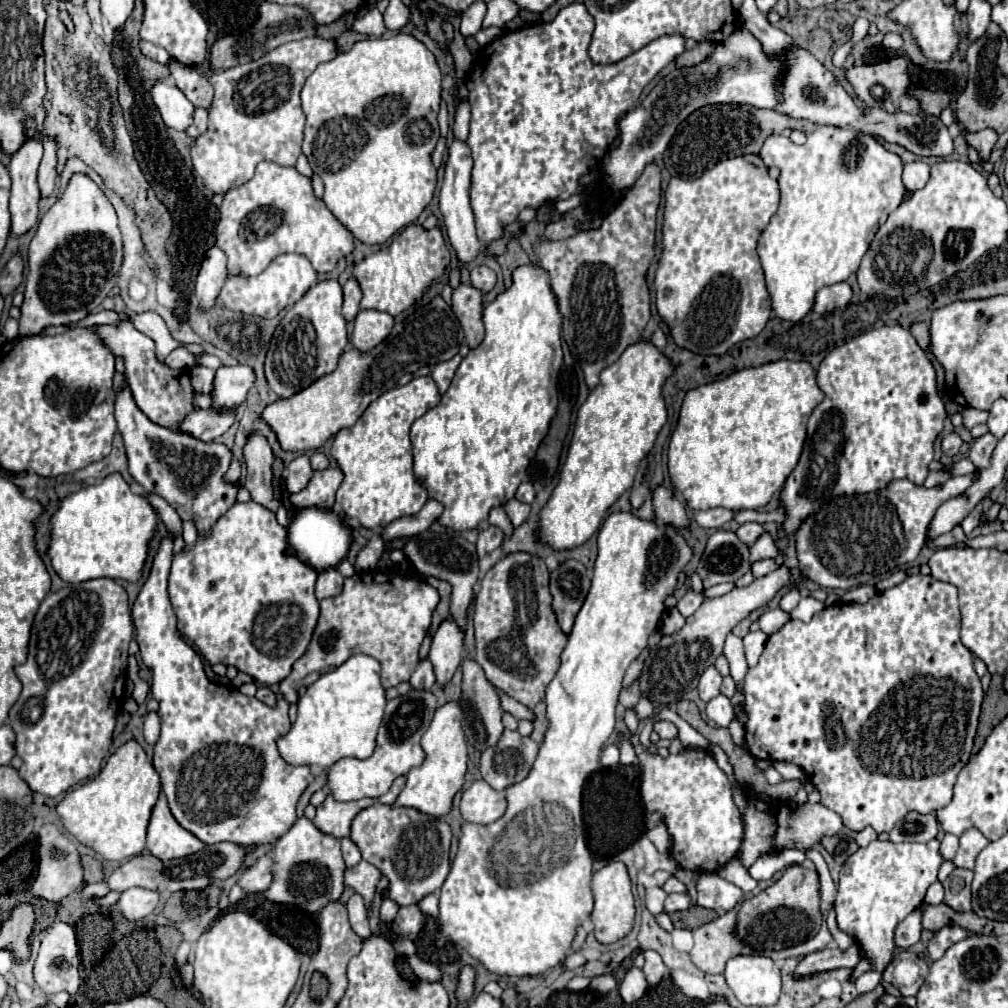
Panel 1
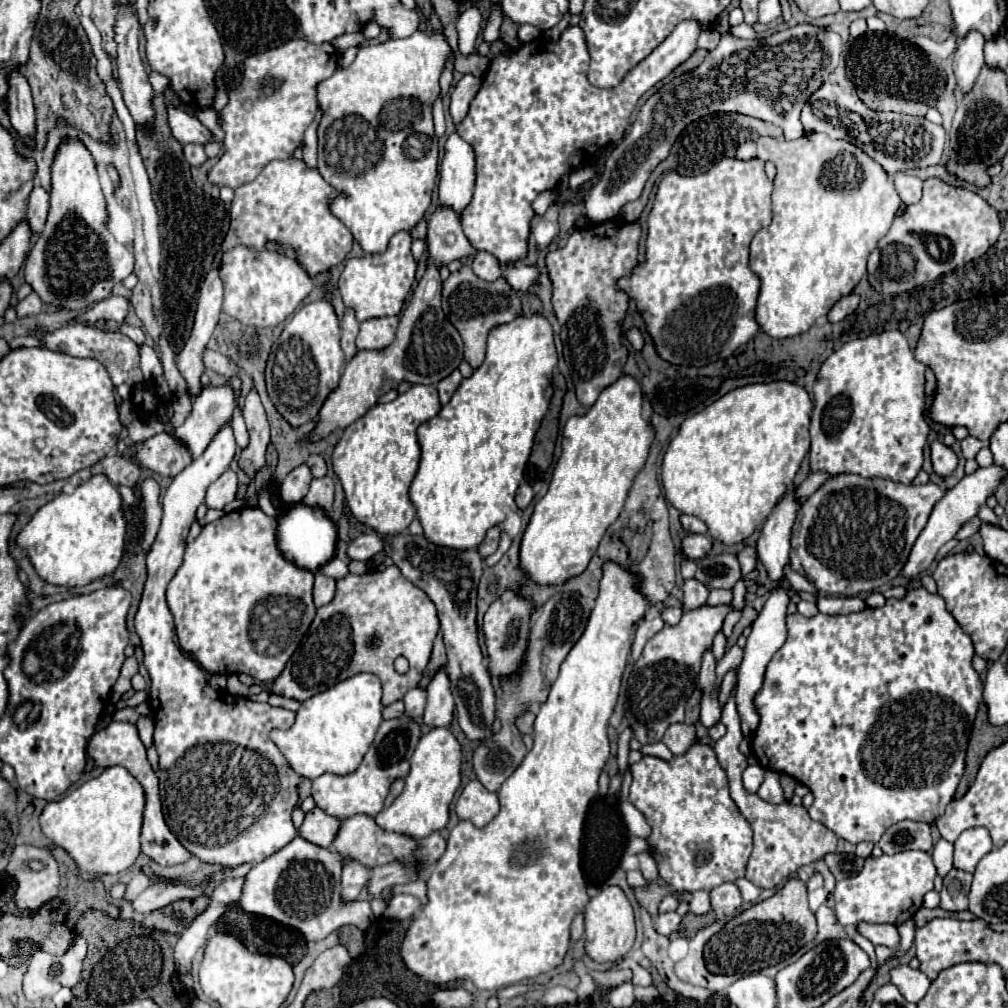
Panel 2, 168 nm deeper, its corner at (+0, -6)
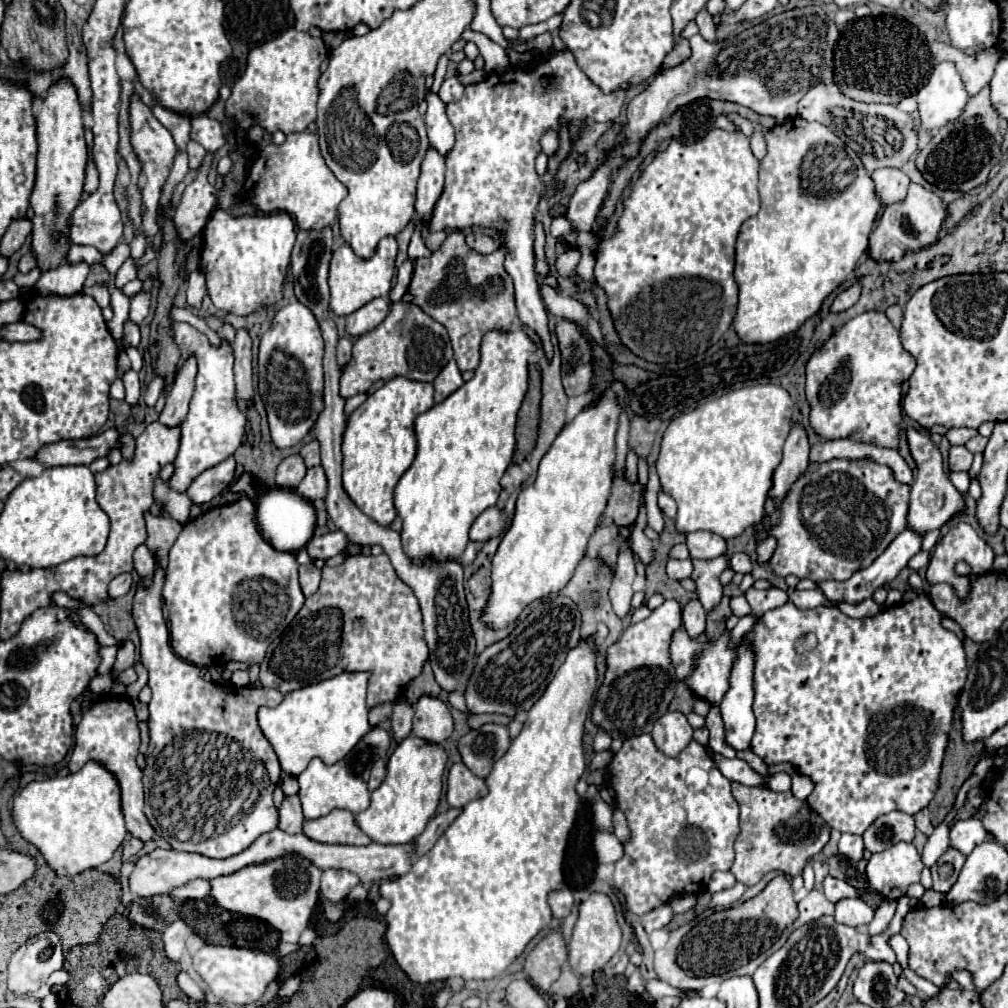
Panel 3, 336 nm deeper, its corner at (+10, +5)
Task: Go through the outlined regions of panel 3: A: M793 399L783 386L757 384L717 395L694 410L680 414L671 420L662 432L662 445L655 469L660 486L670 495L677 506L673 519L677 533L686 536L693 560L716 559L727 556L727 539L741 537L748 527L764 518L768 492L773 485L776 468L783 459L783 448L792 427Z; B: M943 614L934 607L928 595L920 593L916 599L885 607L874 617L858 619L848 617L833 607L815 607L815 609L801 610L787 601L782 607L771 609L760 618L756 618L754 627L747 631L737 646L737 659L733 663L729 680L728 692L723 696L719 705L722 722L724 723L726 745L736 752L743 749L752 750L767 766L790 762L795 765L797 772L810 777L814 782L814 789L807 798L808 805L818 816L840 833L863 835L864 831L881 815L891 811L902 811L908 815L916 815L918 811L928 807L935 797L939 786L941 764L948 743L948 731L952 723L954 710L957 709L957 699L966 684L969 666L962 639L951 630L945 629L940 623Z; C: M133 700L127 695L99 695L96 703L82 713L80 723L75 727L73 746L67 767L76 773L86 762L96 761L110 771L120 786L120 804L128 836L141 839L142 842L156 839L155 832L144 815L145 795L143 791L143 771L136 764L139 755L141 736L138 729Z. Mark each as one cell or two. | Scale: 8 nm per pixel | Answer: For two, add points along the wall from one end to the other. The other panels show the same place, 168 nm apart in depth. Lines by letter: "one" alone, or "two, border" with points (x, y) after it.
A: two, border (685, 535), (701, 529), (719, 534), (725, 540)
B: two, border (741, 642), (744, 641), (748, 645), (753, 655), (754, 732), (749, 748)
C: one

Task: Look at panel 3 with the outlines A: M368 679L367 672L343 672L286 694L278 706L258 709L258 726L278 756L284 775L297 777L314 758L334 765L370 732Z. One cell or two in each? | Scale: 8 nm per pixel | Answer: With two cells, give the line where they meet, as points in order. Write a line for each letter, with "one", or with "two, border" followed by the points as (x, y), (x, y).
A: one

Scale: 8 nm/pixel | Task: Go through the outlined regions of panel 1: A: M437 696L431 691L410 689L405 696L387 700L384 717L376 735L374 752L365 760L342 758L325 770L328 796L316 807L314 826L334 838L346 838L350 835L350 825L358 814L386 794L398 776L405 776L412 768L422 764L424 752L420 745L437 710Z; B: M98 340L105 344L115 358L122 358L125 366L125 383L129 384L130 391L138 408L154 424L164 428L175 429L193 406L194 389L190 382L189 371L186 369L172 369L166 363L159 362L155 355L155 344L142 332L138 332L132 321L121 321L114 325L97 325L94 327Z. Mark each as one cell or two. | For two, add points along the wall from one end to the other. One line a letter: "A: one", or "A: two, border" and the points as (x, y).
A: two, border (329, 792), (338, 801), (351, 801), (362, 797), (372, 797), (375, 800)
B: one

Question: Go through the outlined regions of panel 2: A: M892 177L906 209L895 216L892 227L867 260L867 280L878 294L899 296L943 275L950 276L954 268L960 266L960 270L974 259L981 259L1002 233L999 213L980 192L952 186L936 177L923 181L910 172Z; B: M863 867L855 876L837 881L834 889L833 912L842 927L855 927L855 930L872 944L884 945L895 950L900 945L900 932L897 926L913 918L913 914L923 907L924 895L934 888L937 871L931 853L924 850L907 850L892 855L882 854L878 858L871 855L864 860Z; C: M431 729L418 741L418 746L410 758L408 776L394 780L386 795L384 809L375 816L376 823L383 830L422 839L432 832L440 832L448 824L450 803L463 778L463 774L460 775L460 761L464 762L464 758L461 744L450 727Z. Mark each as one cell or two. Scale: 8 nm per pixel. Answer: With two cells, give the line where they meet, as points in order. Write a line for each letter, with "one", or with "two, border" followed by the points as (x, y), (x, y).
A: two, border (923, 181), (922, 195), (919, 200), (906, 205)
B: two, border (855, 927), (861, 922), (868, 924), (891, 923), (896, 927)
C: two, border (404, 779), (401, 792), (391, 804), (384, 807)

